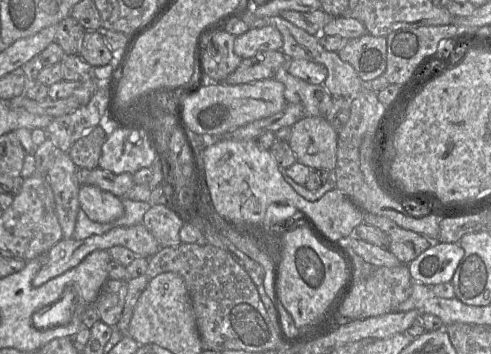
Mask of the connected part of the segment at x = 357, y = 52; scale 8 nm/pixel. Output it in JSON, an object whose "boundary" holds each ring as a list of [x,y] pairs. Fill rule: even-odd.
{"boundary":[[[367,33],[359,38],[347,40],[345,46],[337,53],[366,83],[383,75],[386,70],[386,37],[376,37]]]}

